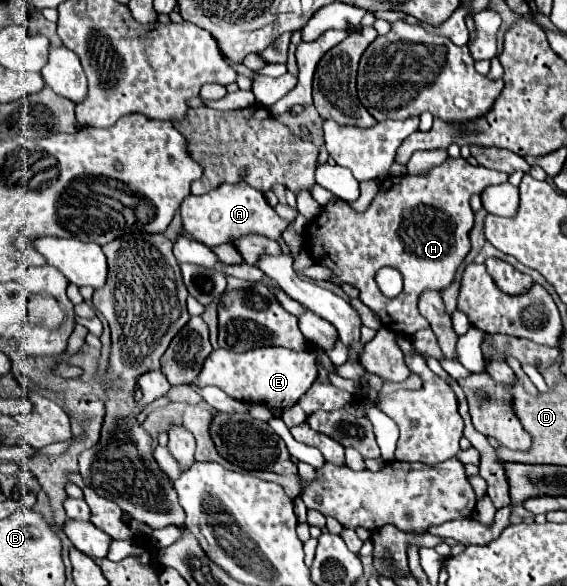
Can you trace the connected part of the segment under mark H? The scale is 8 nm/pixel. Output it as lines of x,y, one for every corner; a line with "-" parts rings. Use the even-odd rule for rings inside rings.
447,158
425,178
389,176
381,182
379,194
363,214
351,210
343,200
323,206
323,212
305,232
305,248
317,264
333,270
331,282
349,282
359,288
361,302
377,312
387,330
413,336
417,330
429,328
423,326
423,316
417,310
419,296
427,290
447,290
469,252
471,196
481,194
491,184
503,184
507,178
505,172
473,166
463,158
-
383,266
393,266
403,274
405,286
395,298
383,296
375,284
375,272

